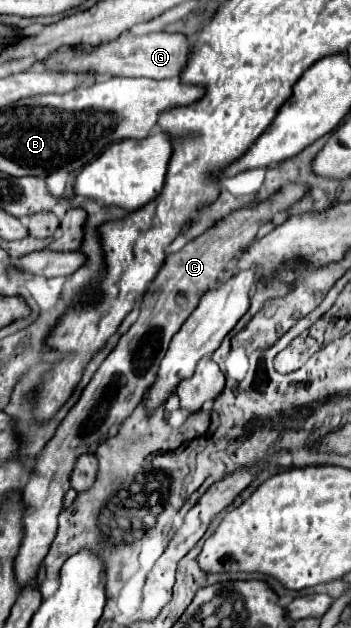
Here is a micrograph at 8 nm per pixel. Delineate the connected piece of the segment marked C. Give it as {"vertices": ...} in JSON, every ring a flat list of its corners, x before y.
{"vertices":[[286,184,266,200,256,200,252,208,240,208,222,220,218,220,212,228,208,228,198,238,190,240,182,250,170,254,160,268,158,276,150,282,146,296,142,300,142,310,138,320,122,334,118,346,108,354,102,362,90,384,82,390,78,402,66,414,62,424,58,426,52,440,44,446,44,450,36,458,34,472,30,476,30,484,24,488,26,506,34,506,34,514,24,518,26,534,16,556,16,578,20,588,32,584,36,580,38,568,48,554,54,534,58,530,58,514,62,510,64,484,70,480,74,464,82,454,94,454,96,448,110,436,116,436,120,422,126,420,134,408,142,402,146,388,154,382,160,360,164,358,172,336,180,330,184,320,190,316,200,296,216,284,216,278,230,266,230,262,240,254,248,244,254,242,258,230,264,224,278,220,292,204,300,202,308,194,308,186,304,184]]}

